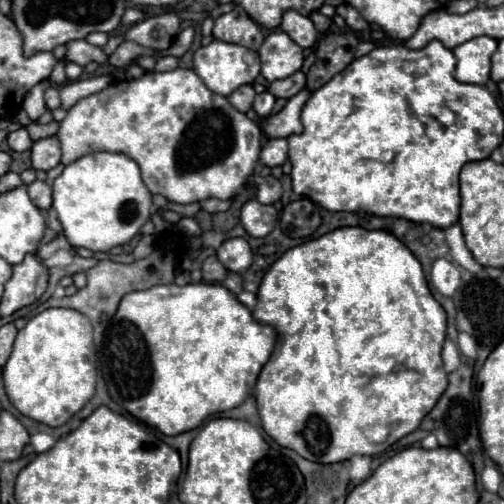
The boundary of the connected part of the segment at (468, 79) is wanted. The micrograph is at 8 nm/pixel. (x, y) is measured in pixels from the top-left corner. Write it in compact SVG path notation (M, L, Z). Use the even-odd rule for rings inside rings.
M490 37L470 39L454 49L456 79L462 83L484 85L490 79L490 57L498 49L498 41Z

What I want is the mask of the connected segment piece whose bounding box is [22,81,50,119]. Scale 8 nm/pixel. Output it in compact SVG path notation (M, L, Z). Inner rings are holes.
M40 81L38 85L34 85L28 95L24 97L22 109L28 111L30 119L38 119L44 113L44 91L50 87L50 81Z

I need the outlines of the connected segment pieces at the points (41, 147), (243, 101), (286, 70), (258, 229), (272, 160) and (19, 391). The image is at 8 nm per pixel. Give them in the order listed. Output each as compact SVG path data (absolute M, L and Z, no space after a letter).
M48 137L32 145L32 167L36 171L48 171L60 163L60 141L58 137Z
M242 85L242 87L238 87L238 89L228 97L228 101L230 101L238 111L246 113L246 111L252 107L254 97L256 97L256 93L254 93L252 85Z
M284 31L270 33L260 47L262 75L272 83L276 79L290 77L300 71L304 63L304 53L298 43L294 43Z
M256 199L244 203L240 209L240 223L250 237L266 237L278 221L278 211L274 205L262 205Z
M268 139L266 147L260 153L260 163L266 167L282 165L288 159L288 141L286 139Z
M46 309L18 331L14 351L4 365L4 387L10 403L22 415L60 427L92 399L94 385L92 323L86 315L74 309Z

